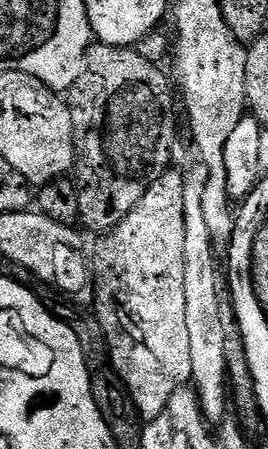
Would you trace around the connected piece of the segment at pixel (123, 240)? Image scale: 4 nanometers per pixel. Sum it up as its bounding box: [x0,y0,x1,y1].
[91,168,192,420]

